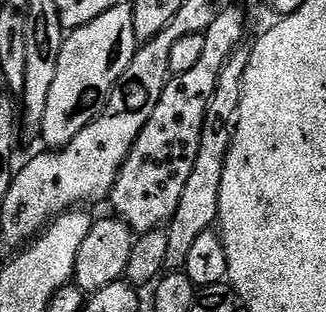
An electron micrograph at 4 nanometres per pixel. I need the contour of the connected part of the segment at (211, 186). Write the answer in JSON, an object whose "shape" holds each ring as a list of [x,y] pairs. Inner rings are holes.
{"shape":[[[238,48],[223,64],[223,72],[219,72],[219,81],[215,83],[215,92],[211,96],[211,104],[207,104],[207,112],[203,116],[203,136],[199,136],[199,156],[195,156],[195,168],[191,168],[191,177],[183,184],[183,196],[179,199],[179,208],[175,208],[175,216],[167,224],[167,260],[166,267],[177,272],[187,260],[187,252],[195,245],[198,236],[205,230],[214,229],[219,212],[219,188],[223,180],[223,168],[227,152],[233,143],[237,131],[239,104],[243,100],[243,76],[247,72],[247,64],[251,64],[249,50]]]}

